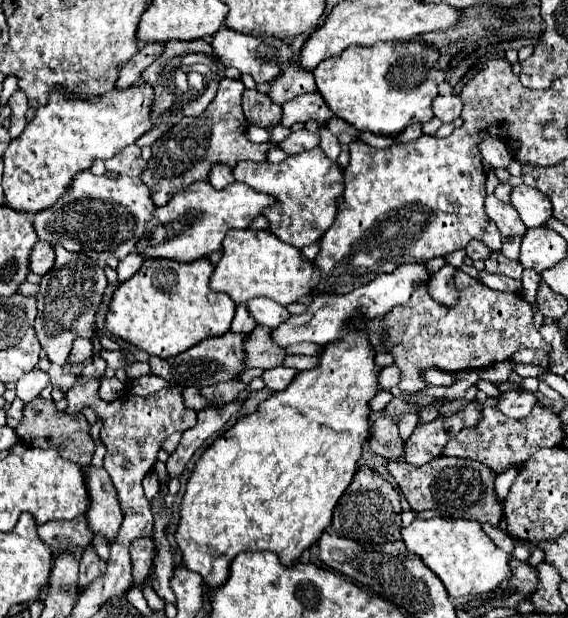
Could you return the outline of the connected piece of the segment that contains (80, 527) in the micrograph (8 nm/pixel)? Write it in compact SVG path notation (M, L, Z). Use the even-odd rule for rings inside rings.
M77 515L77 519L71 521L49 521L39 525L37 535L41 535L45 545L49 545L53 559L61 555L61 551L69 551L71 555L77 555L77 561L83 557L85 547L89 547L93 539L85 515Z

